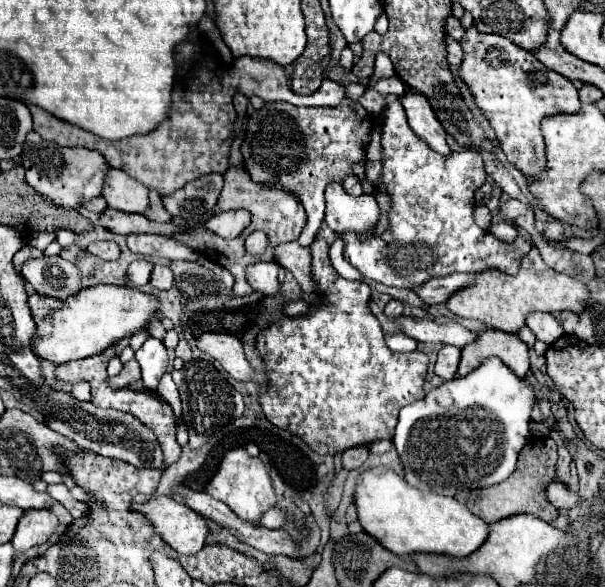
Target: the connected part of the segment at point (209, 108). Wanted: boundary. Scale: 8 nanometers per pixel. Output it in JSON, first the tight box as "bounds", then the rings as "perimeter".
{"bounds":[29,30,239,194],"perimeter":[[[197,30],[175,48],[175,62],[175,80],[181,82],[175,82],[173,86],[171,112],[149,134],[111,142],[75,124],[69,124],[39,106],[29,106],[33,116],[33,130],[41,134],[43,140],[53,140],[61,146],[85,146],[89,150],[101,152],[111,168],[121,168],[131,178],[139,180],[147,188],[157,190],[159,194],[171,194],[183,188],[187,182],[215,170],[223,174],[229,164],[229,148],[237,120],[231,96],[237,92],[239,78],[233,78],[233,70],[223,66],[213,44]]]}

